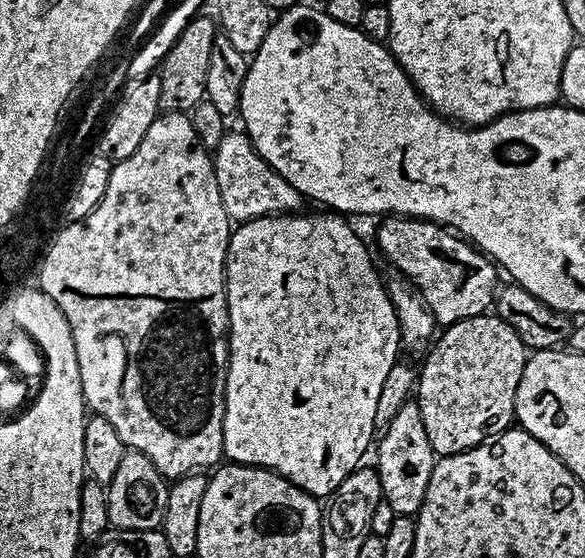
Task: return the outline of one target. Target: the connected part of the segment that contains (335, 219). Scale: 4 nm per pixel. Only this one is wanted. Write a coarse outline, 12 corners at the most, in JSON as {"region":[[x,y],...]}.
{"region":[[331,210],[227,247],[223,455],[330,497],[401,352]]}

